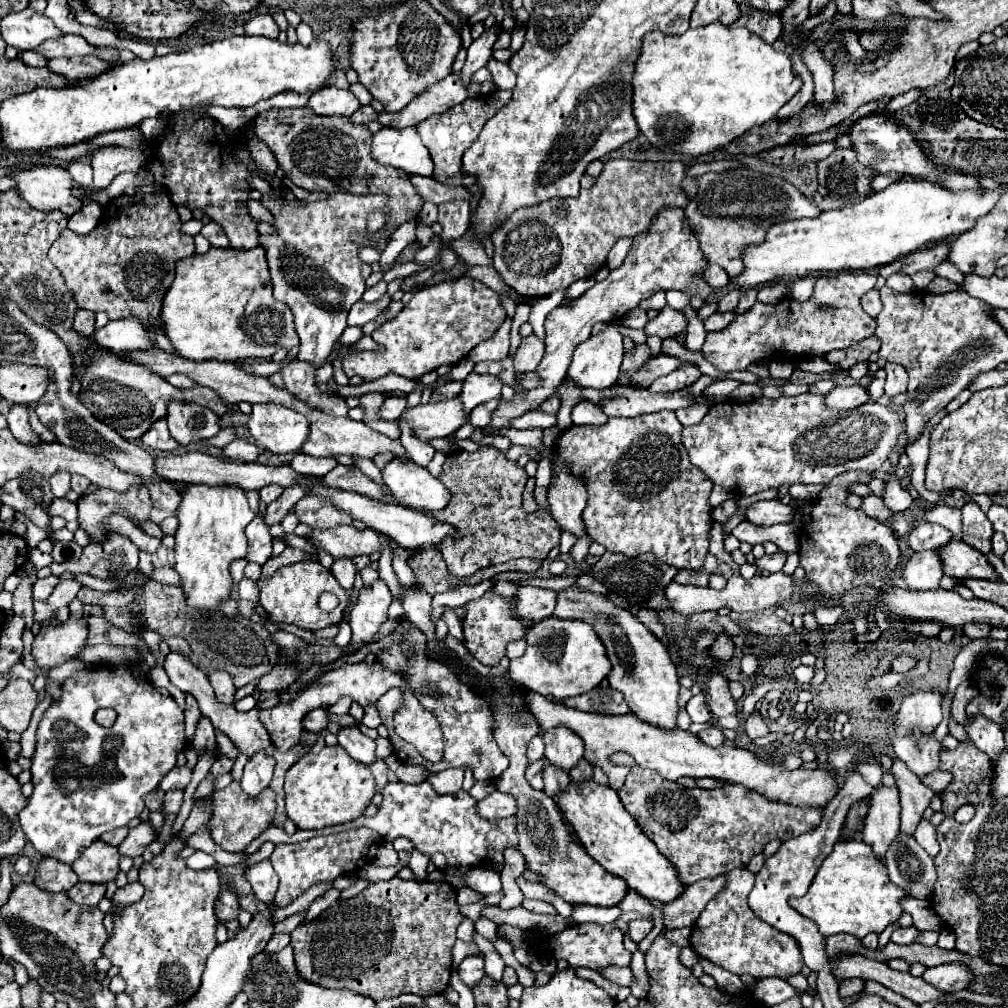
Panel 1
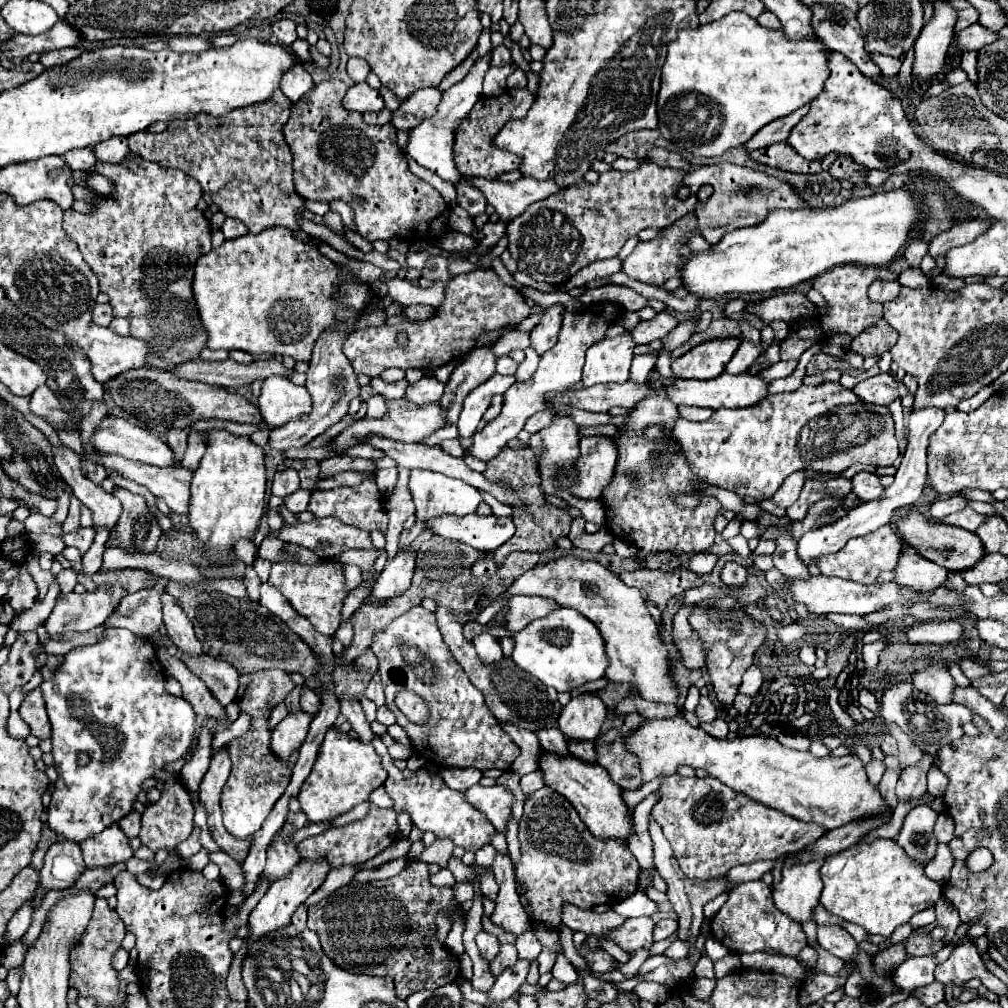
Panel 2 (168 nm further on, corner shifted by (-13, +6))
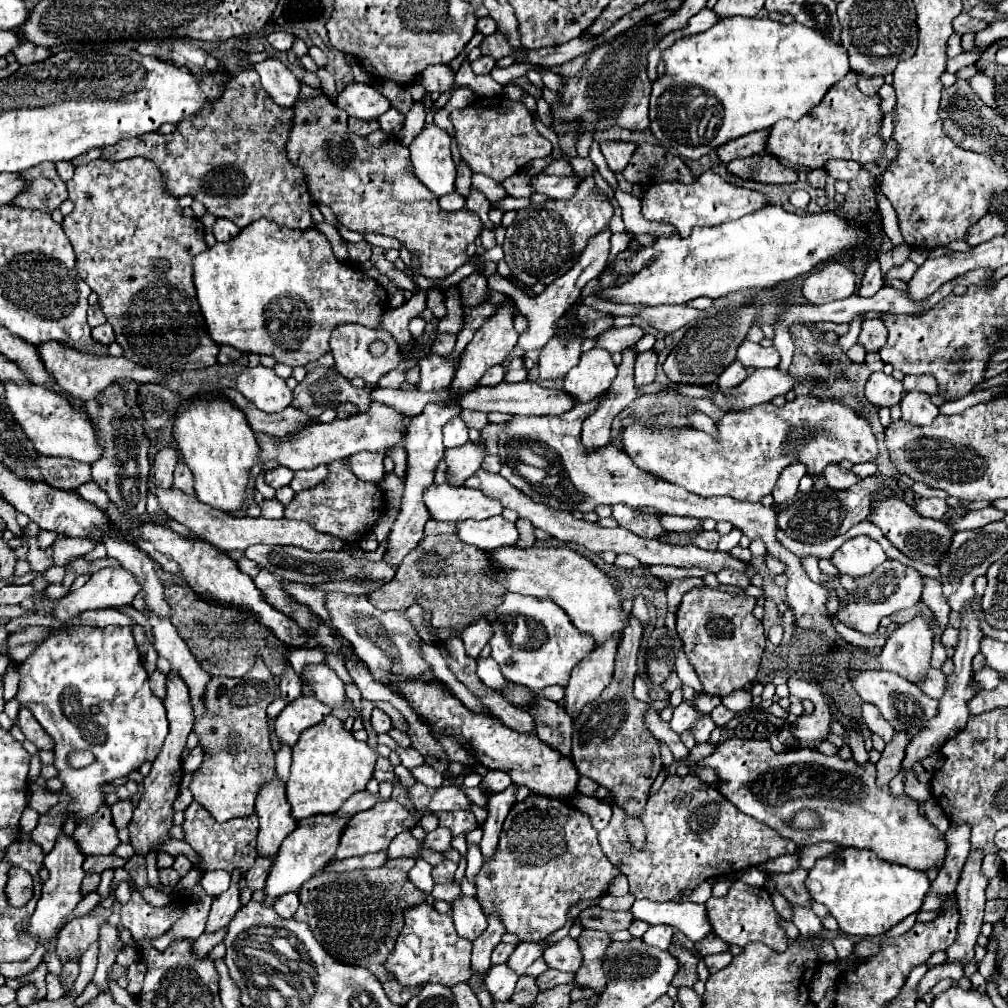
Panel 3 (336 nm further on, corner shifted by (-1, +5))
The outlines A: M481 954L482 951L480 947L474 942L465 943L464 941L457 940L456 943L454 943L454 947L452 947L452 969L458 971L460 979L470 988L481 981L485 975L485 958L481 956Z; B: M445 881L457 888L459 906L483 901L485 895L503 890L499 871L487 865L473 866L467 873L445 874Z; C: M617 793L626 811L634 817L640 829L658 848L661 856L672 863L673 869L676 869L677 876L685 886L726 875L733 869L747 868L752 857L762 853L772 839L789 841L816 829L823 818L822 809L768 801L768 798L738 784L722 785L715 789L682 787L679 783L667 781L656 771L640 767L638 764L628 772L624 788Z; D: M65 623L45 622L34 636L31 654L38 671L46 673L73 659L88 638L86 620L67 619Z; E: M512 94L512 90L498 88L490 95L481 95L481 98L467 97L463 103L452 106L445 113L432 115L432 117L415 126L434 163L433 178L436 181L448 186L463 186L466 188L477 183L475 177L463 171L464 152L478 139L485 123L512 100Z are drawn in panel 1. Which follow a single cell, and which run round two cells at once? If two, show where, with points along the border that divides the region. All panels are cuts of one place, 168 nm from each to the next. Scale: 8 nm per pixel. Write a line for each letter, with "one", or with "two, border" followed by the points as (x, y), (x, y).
A: two, border (480, 955), (466, 957), (456, 967), (457, 969)
B: two, border (457, 888), (464, 884), (484, 895)
C: one
D: one
E: one

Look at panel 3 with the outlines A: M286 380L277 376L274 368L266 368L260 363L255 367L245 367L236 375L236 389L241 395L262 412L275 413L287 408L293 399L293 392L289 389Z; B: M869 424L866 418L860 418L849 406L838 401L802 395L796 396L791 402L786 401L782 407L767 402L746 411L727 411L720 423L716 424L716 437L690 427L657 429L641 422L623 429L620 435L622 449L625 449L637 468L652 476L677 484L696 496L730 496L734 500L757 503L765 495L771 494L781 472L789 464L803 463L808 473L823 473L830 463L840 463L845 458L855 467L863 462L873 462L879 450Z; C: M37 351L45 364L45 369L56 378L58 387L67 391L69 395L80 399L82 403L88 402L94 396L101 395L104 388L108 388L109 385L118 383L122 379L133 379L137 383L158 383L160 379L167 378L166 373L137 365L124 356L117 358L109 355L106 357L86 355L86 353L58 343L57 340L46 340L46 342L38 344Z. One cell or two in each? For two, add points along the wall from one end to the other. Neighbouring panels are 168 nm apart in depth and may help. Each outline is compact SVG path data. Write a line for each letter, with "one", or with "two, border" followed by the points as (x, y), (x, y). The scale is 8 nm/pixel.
A: one
B: one
C: one

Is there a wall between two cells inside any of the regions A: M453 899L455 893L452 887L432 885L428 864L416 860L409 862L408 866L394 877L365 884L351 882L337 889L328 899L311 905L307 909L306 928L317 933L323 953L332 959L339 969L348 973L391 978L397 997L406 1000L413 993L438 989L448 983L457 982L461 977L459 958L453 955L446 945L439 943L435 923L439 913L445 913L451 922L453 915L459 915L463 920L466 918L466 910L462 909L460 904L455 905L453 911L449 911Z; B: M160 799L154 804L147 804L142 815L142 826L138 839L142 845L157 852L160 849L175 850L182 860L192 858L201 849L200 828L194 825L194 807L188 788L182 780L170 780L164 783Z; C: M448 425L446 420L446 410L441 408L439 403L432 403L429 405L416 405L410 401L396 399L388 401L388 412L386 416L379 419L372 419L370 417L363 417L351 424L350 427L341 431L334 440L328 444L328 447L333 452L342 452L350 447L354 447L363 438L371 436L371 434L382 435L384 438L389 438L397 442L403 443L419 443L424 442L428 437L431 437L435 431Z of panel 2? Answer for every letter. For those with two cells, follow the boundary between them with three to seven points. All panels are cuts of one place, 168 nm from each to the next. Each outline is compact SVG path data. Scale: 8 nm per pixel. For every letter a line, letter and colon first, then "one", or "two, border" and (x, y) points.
A: one
B: two, border (194, 825), (188, 837), (175, 849)
C: one

